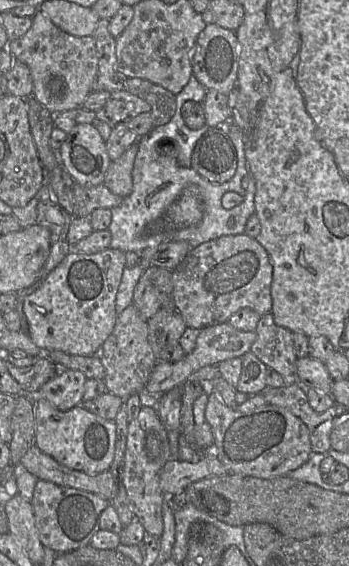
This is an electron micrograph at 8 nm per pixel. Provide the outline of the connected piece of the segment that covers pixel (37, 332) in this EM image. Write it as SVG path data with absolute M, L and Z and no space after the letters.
M109 247L94 254L84 254L72 249L45 277L41 286L24 298L23 312L32 342L44 352L58 350L70 355L99 355L117 321L116 295L125 268L126 253L119 249Z

